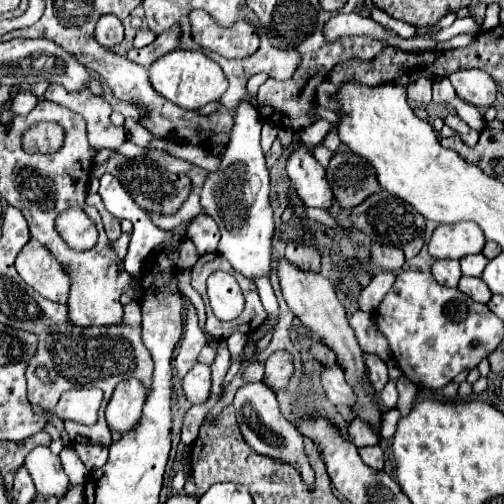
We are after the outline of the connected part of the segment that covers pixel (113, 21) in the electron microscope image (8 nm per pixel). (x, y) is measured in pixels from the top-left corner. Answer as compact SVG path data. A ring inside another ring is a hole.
M106 14L106 16L102 16L102 18L98 20L98 24L96 24L96 34L94 34L94 36L96 36L96 42L98 42L100 46L110 48L110 46L122 42L122 38L124 38L124 26L122 26L122 22L120 22L116 16Z

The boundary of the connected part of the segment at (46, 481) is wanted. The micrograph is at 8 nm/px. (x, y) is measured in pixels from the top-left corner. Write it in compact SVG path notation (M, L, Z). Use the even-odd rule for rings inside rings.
M36 446L28 456L24 466L34 476L36 492L42 496L58 496L62 498L68 486L68 478L62 470L60 456L52 454L48 446Z

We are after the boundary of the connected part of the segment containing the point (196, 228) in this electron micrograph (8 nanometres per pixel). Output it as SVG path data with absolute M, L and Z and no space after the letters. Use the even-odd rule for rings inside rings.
M204 214L196 216L190 222L186 236L196 244L200 254L214 252L218 248L218 242L220 242L220 230L216 228L216 222L210 216L204 216Z

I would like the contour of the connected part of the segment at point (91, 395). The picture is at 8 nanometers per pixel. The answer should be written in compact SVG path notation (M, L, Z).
M81 387L69 390L60 398L54 408L54 416L62 420L74 420L78 424L92 426L98 420L98 408L103 400L103 392L96 387Z

